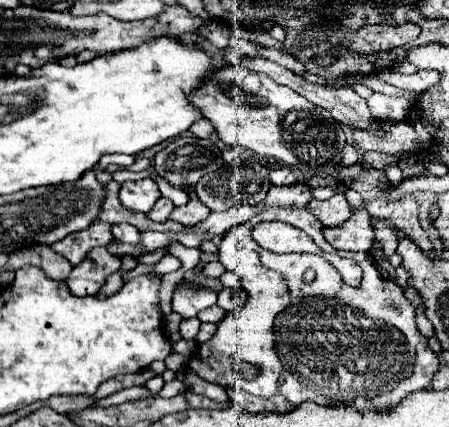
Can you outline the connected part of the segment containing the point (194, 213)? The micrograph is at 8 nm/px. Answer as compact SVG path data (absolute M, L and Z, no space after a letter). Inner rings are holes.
M192 192L190 194L190 202L182 208L174 208L174 212L170 214L170 218L182 218L182 220L176 220L176 222L182 222L182 224L188 224L188 226L194 226L202 220L206 220L210 214L210 210L196 198L196 194Z

